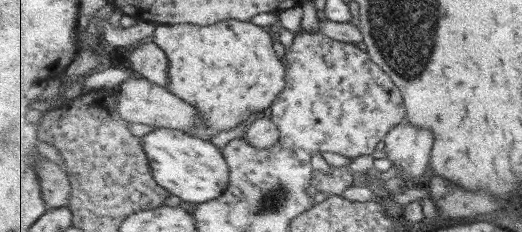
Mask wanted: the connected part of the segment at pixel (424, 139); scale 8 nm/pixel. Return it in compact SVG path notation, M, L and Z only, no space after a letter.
M406 119L389 131L384 142L387 159L395 168L408 173L408 178L403 181L417 180L430 170L435 142L431 129L417 127L417 124Z

